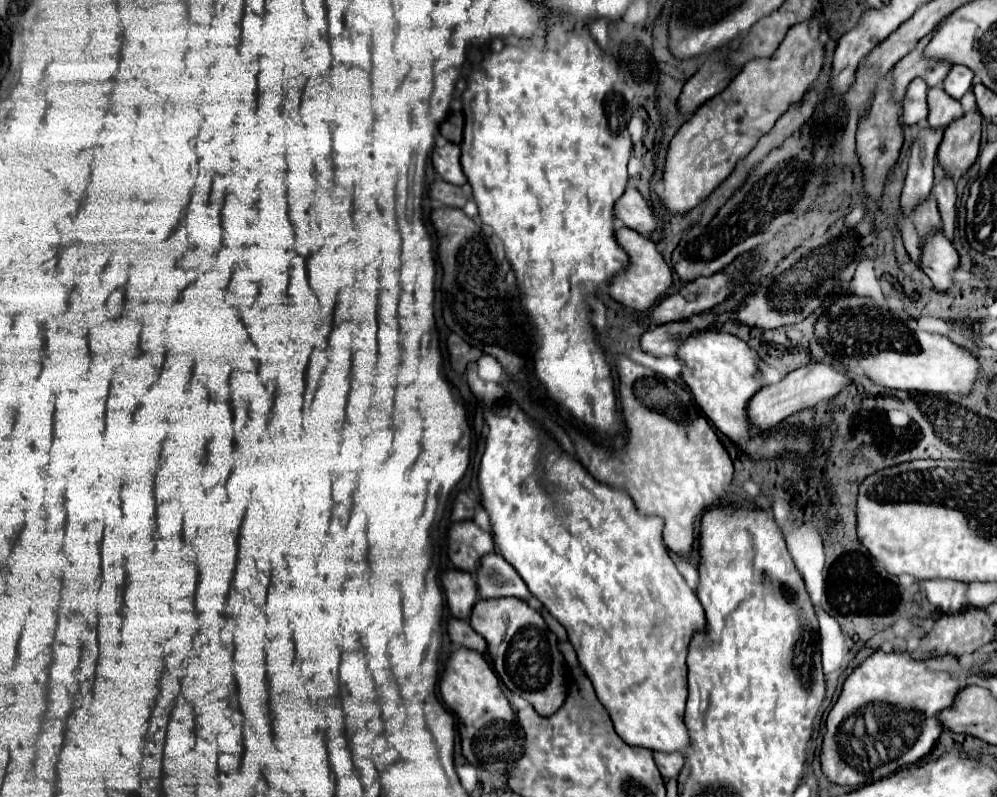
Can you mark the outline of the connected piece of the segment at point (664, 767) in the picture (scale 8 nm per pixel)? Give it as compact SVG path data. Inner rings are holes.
M653 752L655 764L659 772L667 778L677 778L679 770L683 768L683 754L681 752Z

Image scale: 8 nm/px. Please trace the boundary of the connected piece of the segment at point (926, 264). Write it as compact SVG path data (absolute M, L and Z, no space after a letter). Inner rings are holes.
M939 232L939 236L931 236L927 244L923 244L923 272L931 278L933 286L941 292L951 286L951 272L959 266L959 256L953 244Z

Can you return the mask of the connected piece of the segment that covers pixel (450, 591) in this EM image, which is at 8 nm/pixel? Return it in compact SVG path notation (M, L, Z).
M445 570L441 574L441 584L445 590L447 606L455 618L469 620L469 614L473 610L475 598L477 598L477 586L469 572L457 572L457 570Z

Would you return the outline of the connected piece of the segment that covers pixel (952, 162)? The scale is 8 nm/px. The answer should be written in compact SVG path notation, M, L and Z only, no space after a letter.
M969 112L959 120L953 120L943 134L943 142L937 150L937 164L947 176L961 176L969 170L979 154L981 114Z

